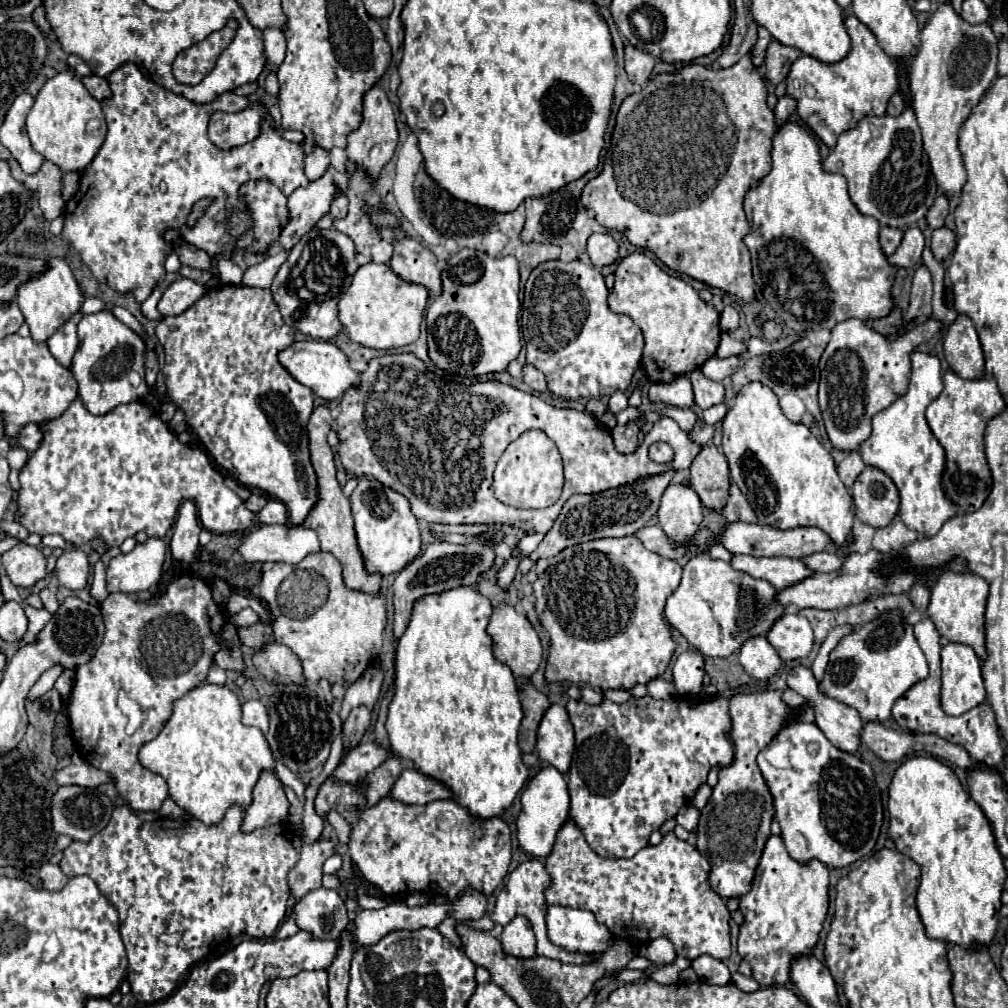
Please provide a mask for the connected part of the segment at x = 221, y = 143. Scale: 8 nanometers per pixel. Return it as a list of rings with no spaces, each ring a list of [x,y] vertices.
[[[252,103],[248,109],[238,113],[216,111],[210,117],[210,139],[220,149],[232,149],[258,137],[260,121],[266,117],[266,109]]]

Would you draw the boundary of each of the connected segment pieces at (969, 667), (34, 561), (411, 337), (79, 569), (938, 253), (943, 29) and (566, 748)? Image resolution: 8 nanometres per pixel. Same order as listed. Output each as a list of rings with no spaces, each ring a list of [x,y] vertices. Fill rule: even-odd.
[[[948,643],[942,647],[942,709],[946,715],[962,715],[986,699],[980,659],[972,647],[962,643]]]
[[[18,543],[2,555],[6,573],[16,587],[32,587],[46,577],[46,557],[38,547]]]
[[[386,263],[362,265],[350,289],[340,299],[340,321],[350,339],[372,349],[392,349],[414,343],[420,337],[422,313],[428,303],[428,289],[424,285],[408,283],[396,275]]]
[[[70,549],[64,551],[64,555],[58,557],[56,561],[56,573],[58,573],[58,581],[72,591],[84,589],[88,585],[90,579],[90,563],[86,553],[78,551],[78,549]]]
[[[938,227],[934,229],[932,233],[932,253],[938,261],[944,261],[952,251],[954,251],[954,245],[956,245],[956,235],[954,231],[950,231],[948,227]]]
[[[942,3],[920,31],[920,51],[912,61],[910,89],[914,95],[914,113],[924,137],[924,149],[930,157],[930,169],[940,193],[960,197],[966,169],[958,149],[958,133],[972,109],[980,103],[986,89],[996,79],[998,37],[990,25],[970,25],[950,3]]]
[[[550,705],[544,713],[538,727],[538,743],[536,749],[540,759],[560,769],[560,773],[568,771],[572,753],[574,753],[574,729],[568,719],[568,711],[562,705]]]

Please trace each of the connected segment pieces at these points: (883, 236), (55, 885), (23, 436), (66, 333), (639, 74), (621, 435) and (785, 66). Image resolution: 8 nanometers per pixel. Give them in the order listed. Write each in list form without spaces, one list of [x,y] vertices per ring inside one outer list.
[[[882,227],[880,229],[880,245],[882,245],[882,251],[886,255],[892,255],[896,251],[896,247],[900,245],[902,241],[902,229],[894,229],[894,227]]]
[[[46,863],[40,871],[38,871],[40,879],[42,879],[42,885],[44,889],[48,891],[60,891],[66,883],[68,883],[68,877],[62,873],[62,869],[58,865],[50,865]]]
[[[28,423],[18,435],[20,447],[26,449],[28,453],[34,453],[40,447],[40,441],[42,441],[42,431],[40,431],[38,423]]]
[[[76,313],[76,315],[68,321],[68,325],[60,327],[60,329],[46,341],[50,353],[54,355],[54,359],[56,359],[62,367],[66,367],[66,369],[70,369],[72,357],[74,357],[76,347],[78,347],[76,325],[78,325],[80,317],[82,317],[82,313]]]
[[[630,43],[624,45],[624,53],[626,53],[626,73],[628,73],[630,81],[644,85],[650,79],[650,73],[654,67],[654,57],[648,51],[636,49]]]
[[[630,421],[626,425],[616,425],[612,429],[616,449],[620,453],[634,453],[636,445],[638,445],[638,433],[640,433],[640,429],[638,429],[636,421]]]
[[[772,41],[770,47],[766,49],[766,59],[764,59],[764,67],[762,67],[762,75],[778,85],[780,81],[786,79],[792,63],[802,57],[802,51],[800,49],[794,49],[794,47],[788,47],[788,45],[782,45],[778,41]]]

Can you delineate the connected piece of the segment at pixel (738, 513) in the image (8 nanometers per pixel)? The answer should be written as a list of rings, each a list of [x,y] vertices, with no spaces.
[[[734,481],[730,483],[728,501],[726,501],[726,505],[722,507],[720,513],[724,515],[724,519],[728,523],[734,523],[734,521],[752,521],[754,523],[754,521],[758,521],[752,507],[746,501],[746,497],[740,493],[740,489],[738,489],[738,485]]]

